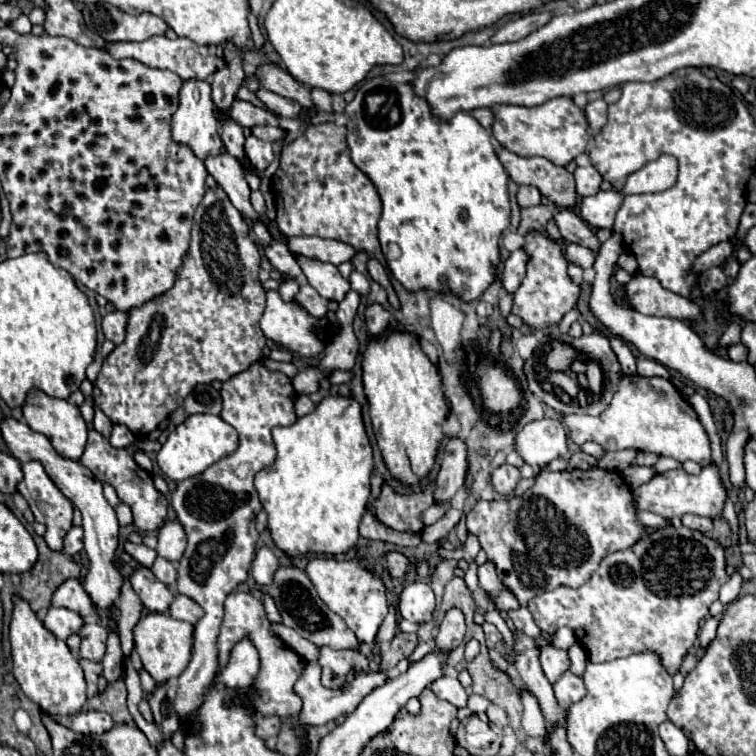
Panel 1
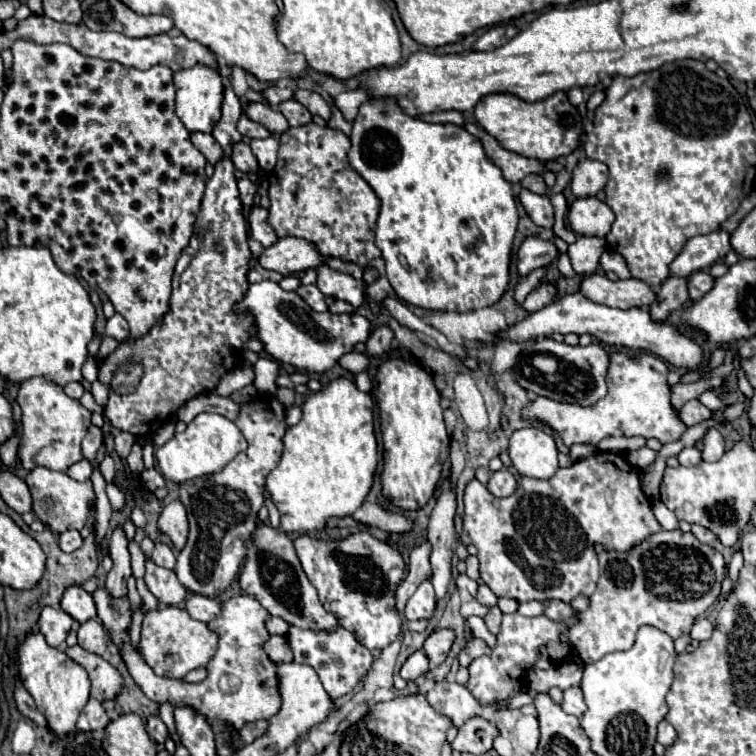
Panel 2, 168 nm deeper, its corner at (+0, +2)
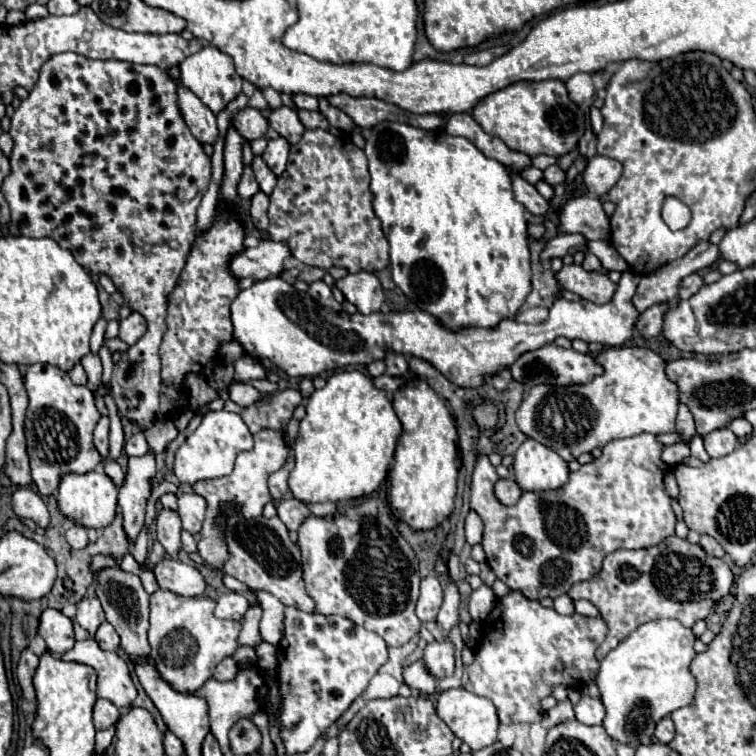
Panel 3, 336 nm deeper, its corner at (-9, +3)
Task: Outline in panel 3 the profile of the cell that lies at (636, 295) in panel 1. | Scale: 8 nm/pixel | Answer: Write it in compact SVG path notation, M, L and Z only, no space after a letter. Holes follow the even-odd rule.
M579 264L563 266L561 272L557 272L557 280L561 288L595 304L607 304L617 290L617 284L611 282L605 272L587 272Z

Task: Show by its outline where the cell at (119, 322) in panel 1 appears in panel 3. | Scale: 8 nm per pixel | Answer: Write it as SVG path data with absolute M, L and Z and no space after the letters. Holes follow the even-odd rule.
M131 312L125 320L119 320L119 338L129 346L135 344L145 334L145 330L147 330L145 318L137 312Z

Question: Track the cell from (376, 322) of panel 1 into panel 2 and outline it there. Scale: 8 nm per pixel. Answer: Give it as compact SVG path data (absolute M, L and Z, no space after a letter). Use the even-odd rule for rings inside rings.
M378 327L366 341L366 353L372 357L384 357L392 349L392 331L388 327Z

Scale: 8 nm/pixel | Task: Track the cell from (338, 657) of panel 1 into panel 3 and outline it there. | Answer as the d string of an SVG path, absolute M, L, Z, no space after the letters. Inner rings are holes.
M285 608L285 636L277 646L279 656L279 696L283 698L281 708L281 738L287 754L297 754L309 750L315 740L327 732L331 722L335 722L351 702L361 696L367 688L369 680L377 674L377 670L387 662L387 644L375 634L369 632L343 616L323 616L323 614L307 614L299 608Z

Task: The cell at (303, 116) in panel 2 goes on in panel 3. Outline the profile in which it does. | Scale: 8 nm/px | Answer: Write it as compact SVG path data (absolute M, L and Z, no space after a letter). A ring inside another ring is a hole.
M297 110L299 120L305 128L323 128L329 130L329 122L325 120L325 116L321 112L309 112L309 110Z

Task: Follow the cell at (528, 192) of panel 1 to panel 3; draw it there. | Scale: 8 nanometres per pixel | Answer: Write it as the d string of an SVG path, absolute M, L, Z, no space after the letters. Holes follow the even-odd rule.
M549 166L547 170L543 170L543 182L547 182L549 186L561 184L565 180L565 172L559 166Z

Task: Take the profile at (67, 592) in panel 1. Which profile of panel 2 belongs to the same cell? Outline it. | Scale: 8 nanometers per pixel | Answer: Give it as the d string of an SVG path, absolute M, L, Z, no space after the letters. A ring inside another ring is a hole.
M82 587L66 589L60 605L78 623L86 623L88 619L96 617L96 605L92 601L92 595L86 593Z

